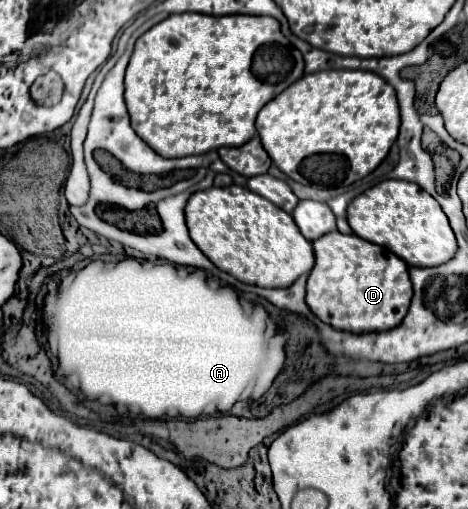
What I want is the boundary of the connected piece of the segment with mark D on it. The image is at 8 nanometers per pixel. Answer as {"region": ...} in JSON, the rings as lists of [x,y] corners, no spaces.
{"region":[[[340,231],[326,233],[320,239],[316,239],[312,245],[316,255],[316,265],[306,281],[306,303],[314,315],[318,315],[324,323],[336,329],[350,333],[386,331],[402,323],[412,299],[412,283],[408,277],[408,265],[400,257],[396,257],[386,247],[374,245],[354,233],[344,235]]]}

